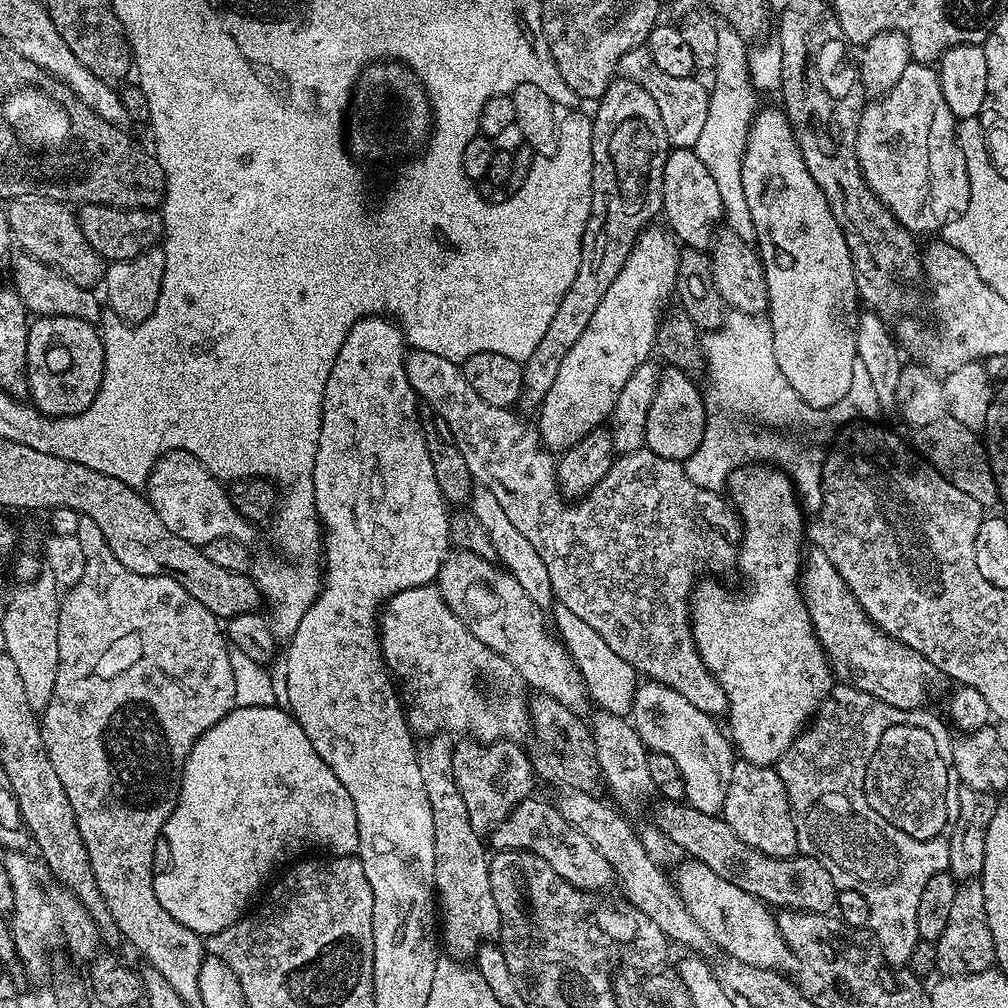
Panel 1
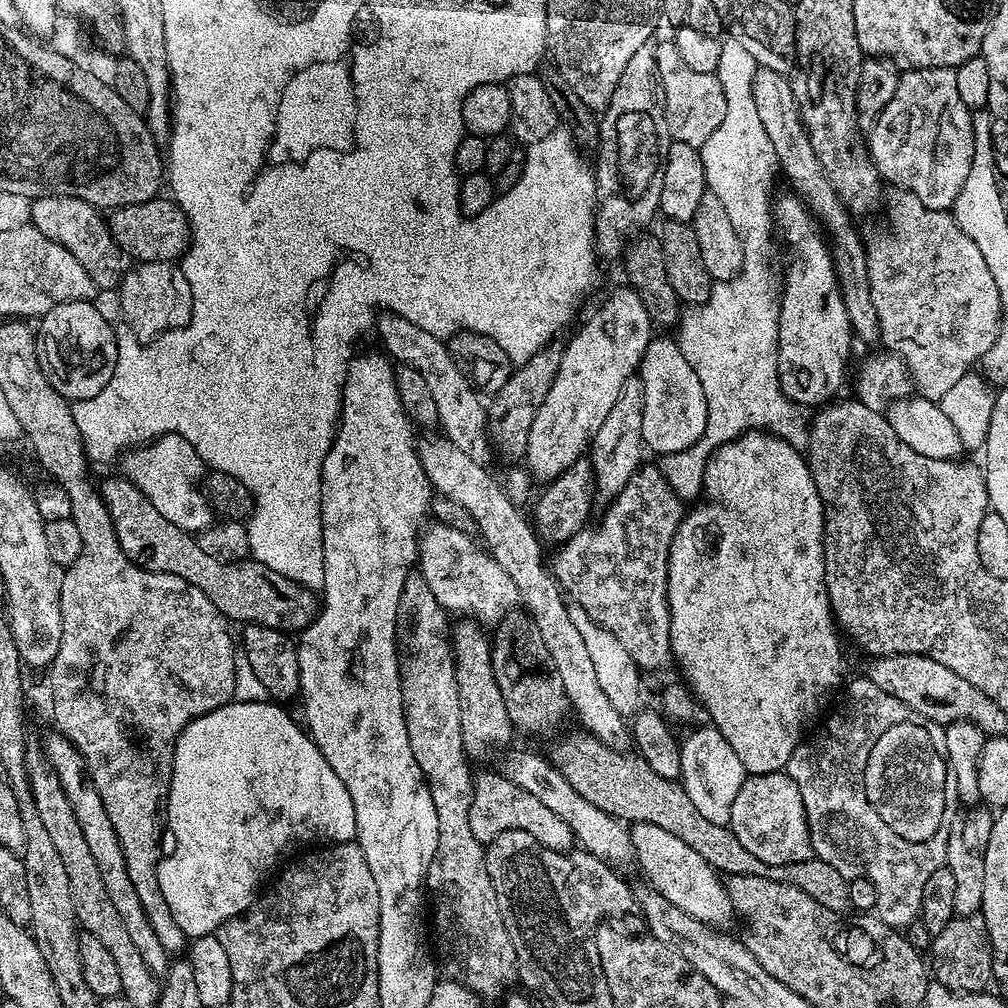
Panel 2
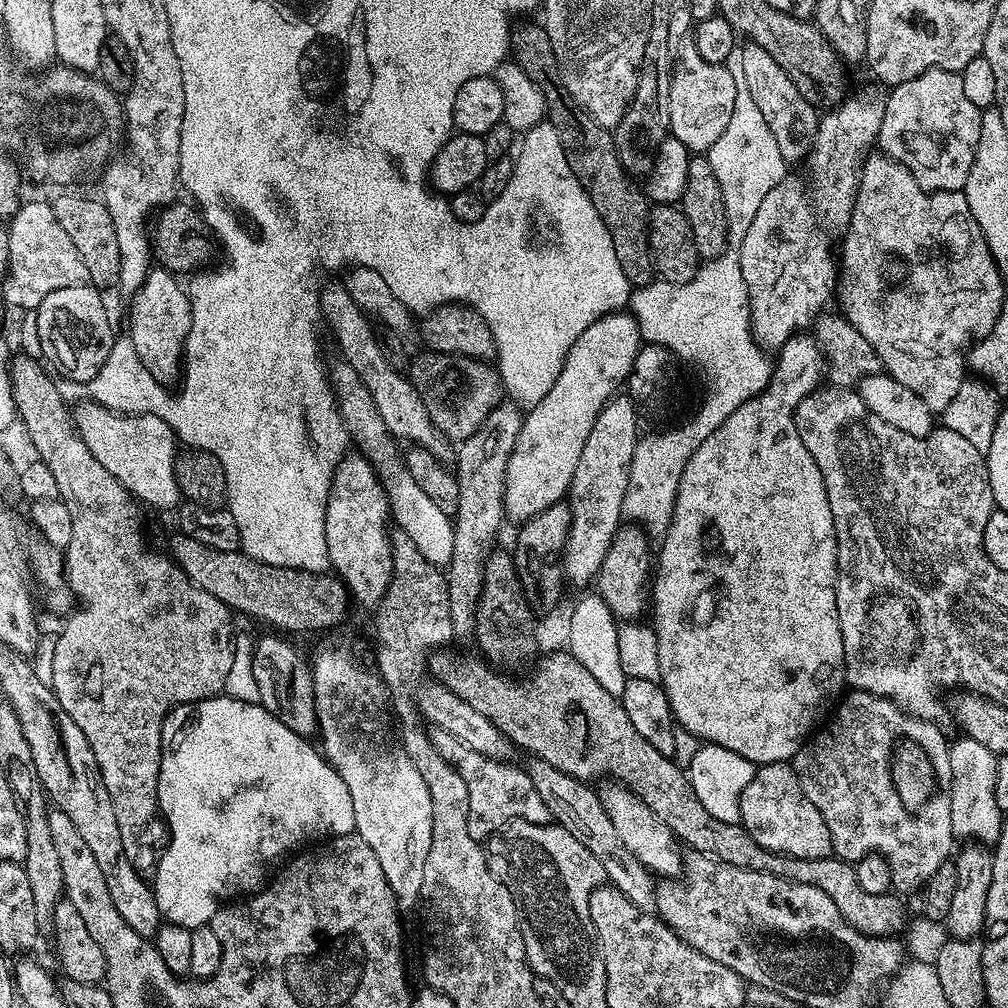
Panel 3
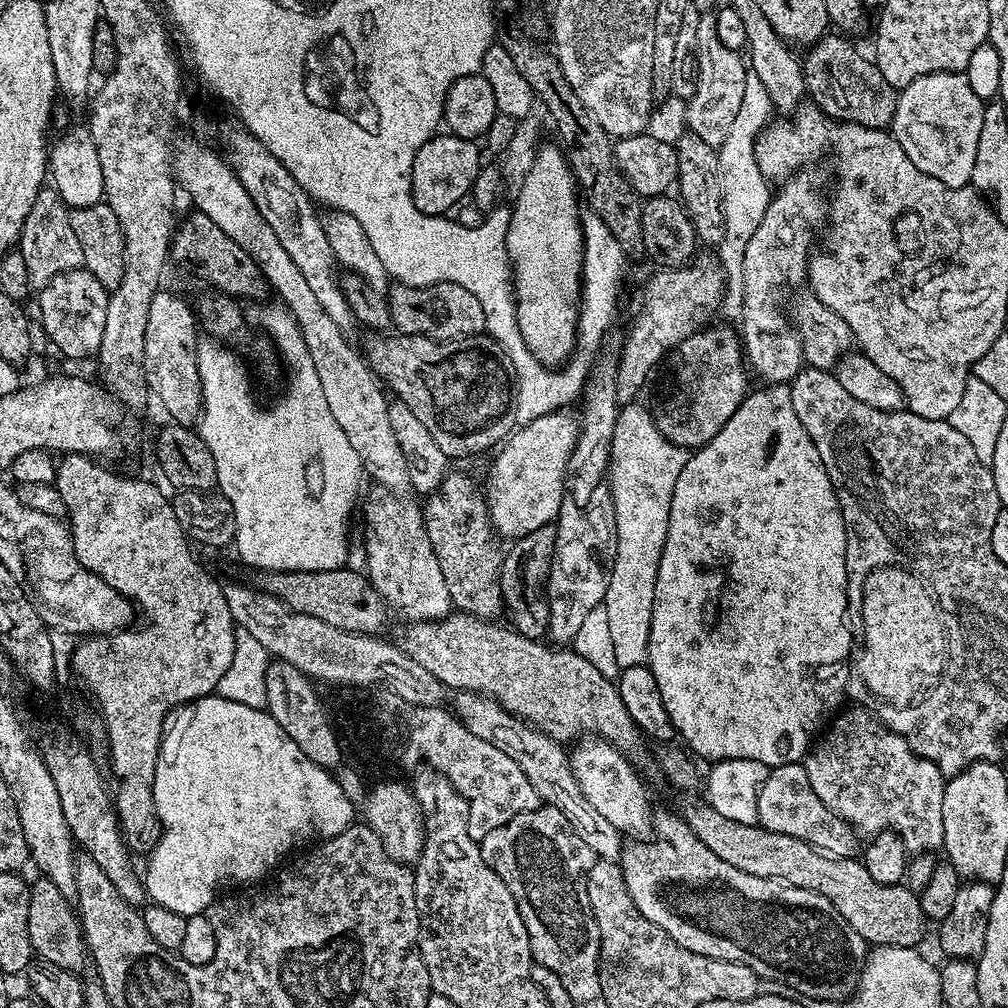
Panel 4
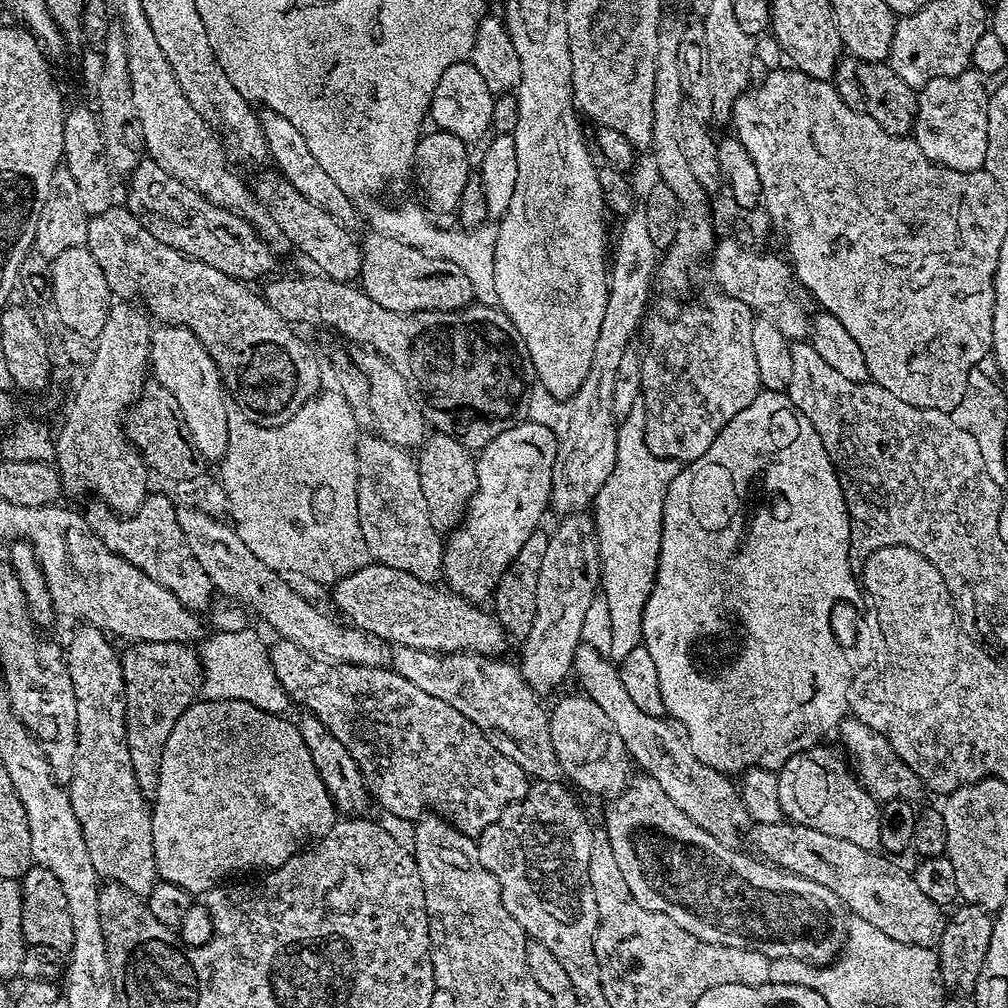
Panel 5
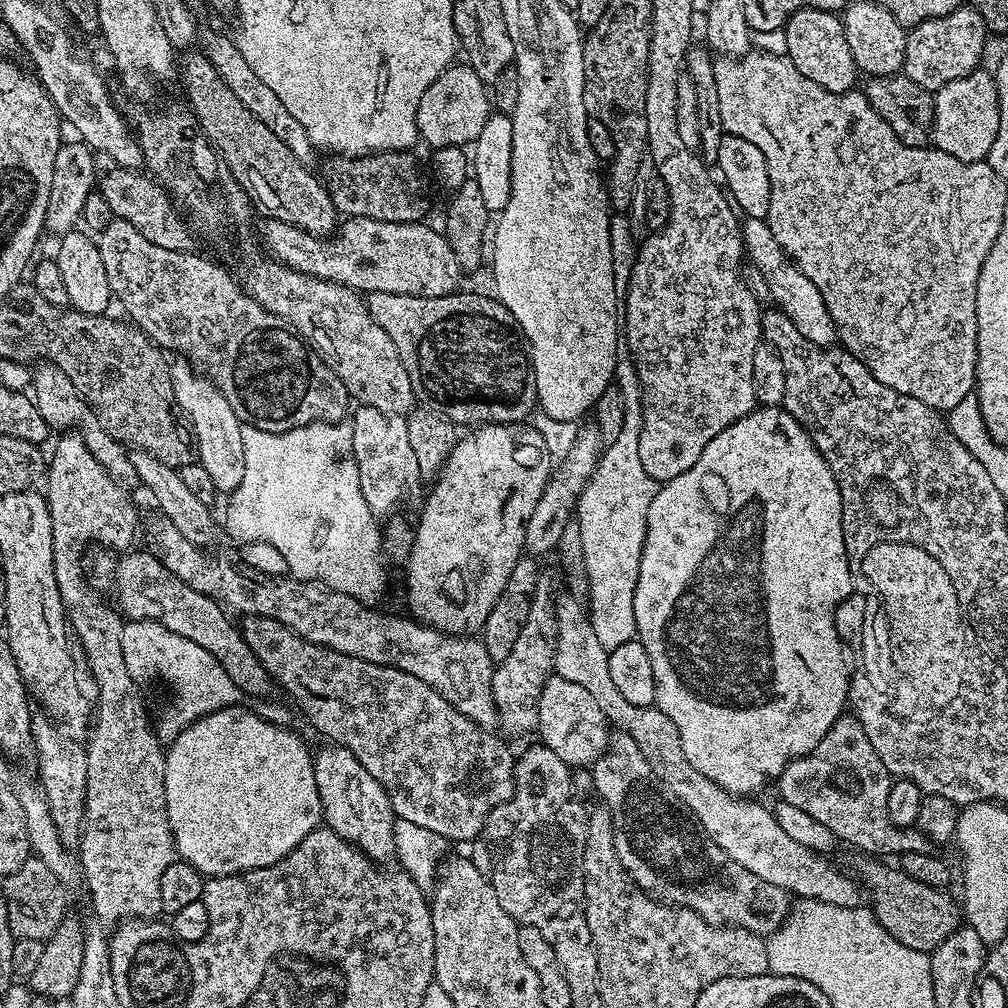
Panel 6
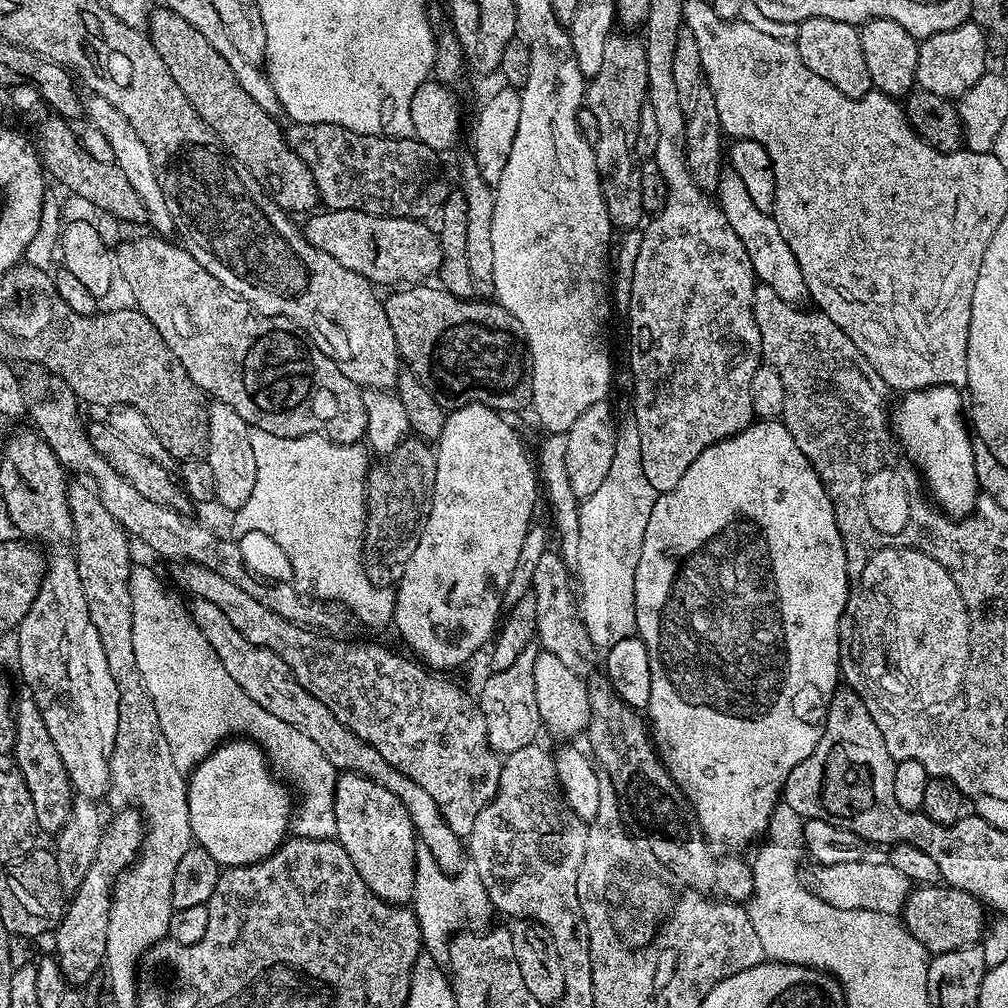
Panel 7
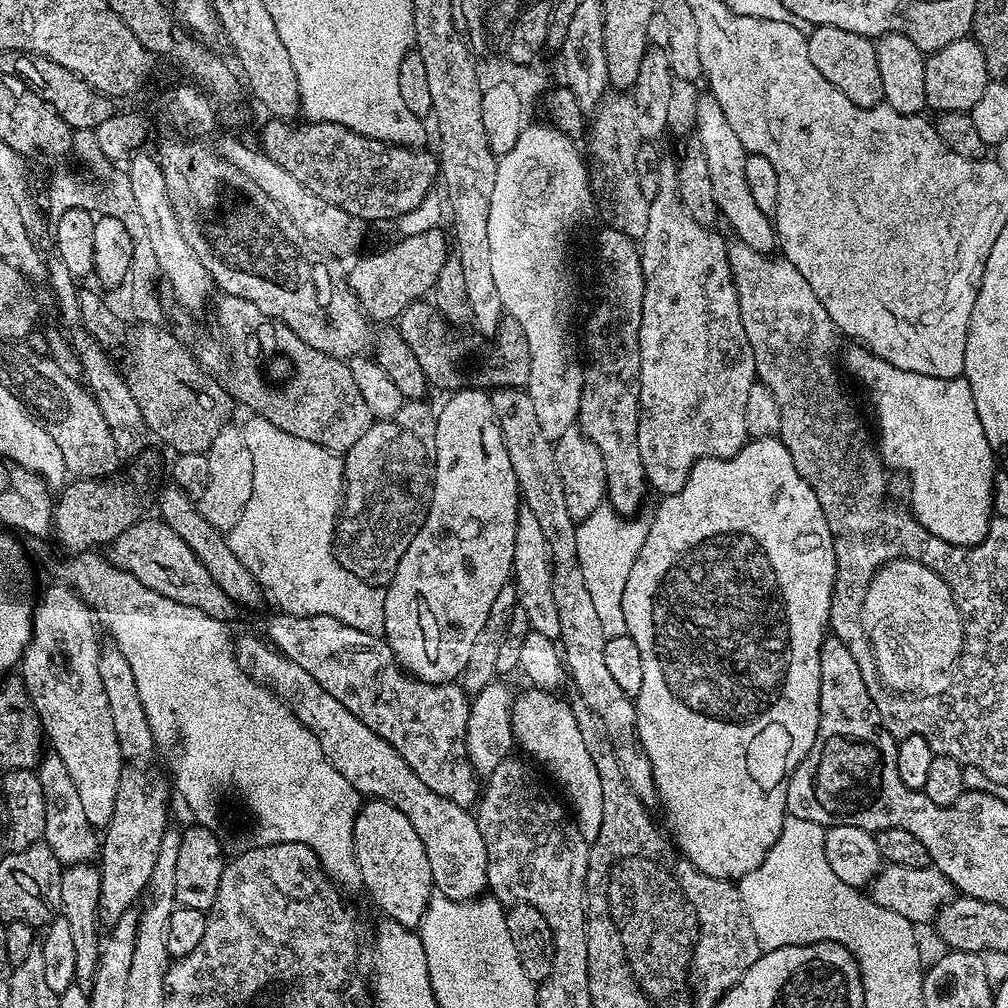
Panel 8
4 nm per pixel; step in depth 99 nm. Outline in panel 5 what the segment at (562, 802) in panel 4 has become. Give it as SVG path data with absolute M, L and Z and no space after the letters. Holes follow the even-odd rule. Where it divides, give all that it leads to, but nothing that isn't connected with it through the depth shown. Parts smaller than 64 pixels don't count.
M397 647L390 652L392 671L474 722L474 726L484 732L484 737L498 751L506 754L510 762L518 762L529 778L533 781L559 781L562 773L551 742L549 713L540 705L541 697L524 681L519 667L515 663L505 662L502 658L478 656L470 652L437 654Z

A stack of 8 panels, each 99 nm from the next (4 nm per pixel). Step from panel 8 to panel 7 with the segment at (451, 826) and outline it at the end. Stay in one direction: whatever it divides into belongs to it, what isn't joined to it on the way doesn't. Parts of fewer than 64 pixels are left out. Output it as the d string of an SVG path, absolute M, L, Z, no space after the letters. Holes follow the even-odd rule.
M193 599L191 603L190 615L198 626L198 630L202 632L202 638L206 638L206 642L214 650L218 662L222 662L226 674L234 682L238 682L238 686L244 691L246 698L250 698L255 704L262 706L262 710L266 710L266 714L274 714L274 718L282 718L282 722L294 726L294 730L302 730L302 734L306 734L306 738L313 740L322 749L322 754L326 754L326 758L330 758L330 762L336 769L357 772L378 782L378 786L386 786L386 790L394 793L402 802L402 806L406 806L412 819L412 825L416 828L417 837L423 847L428 848L430 854L434 854L434 862L438 862L438 866L442 866L442 870L455 873L461 867L462 861L460 859L465 859L466 848L462 843L462 838L458 834L454 834L454 830L450 830L450 826L442 818L434 798L430 798L430 794L426 794L426 790L422 790L422 786L418 786L410 778L406 778L406 774L394 770L394 766L390 766L386 762L386 758L382 758L382 754L378 754L378 750L374 750L372 746L355 736L349 728L342 726L342 722L338 722L334 718L334 714L330 714L330 710L326 710L326 706L322 706L322 702L318 702L318 698L314 698L314 694L307 692L296 681L290 666L286 666L286 662L282 662L282 658L278 658L278 654L274 654L262 646L254 646L254 642L242 638L242 634L238 634L238 630L234 630L234 626L230 626L226 614L222 614L222 610L218 610L218 606L214 606L214 602Z

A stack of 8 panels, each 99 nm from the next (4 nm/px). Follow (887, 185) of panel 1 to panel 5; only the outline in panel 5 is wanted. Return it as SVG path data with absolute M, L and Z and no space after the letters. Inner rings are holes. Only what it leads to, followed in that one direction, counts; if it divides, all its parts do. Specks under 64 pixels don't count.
M969 70L954 78L934 78L934 82L926 82L926 86L919 89L914 139L926 158L943 168L959 172L979 172L983 169L986 162L986 106L990 95L989 89L984 89L984 84L985 77L975 70Z

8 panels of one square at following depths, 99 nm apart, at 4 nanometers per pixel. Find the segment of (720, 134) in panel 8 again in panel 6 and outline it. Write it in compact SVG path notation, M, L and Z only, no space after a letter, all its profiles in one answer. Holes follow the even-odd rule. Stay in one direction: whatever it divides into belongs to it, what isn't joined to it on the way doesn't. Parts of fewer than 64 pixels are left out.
M747 218L743 221L742 231L744 233L744 250L751 267L760 272L762 278L768 283L768 296L773 300L775 307L790 322L794 322L796 329L802 334L802 338L810 338L823 348L831 348L837 343L838 333L834 318L830 318L830 310L826 310L826 302L822 302L822 294L818 294L818 286L798 270L798 266L778 246L774 234L770 234L770 226L767 220L758 218Z

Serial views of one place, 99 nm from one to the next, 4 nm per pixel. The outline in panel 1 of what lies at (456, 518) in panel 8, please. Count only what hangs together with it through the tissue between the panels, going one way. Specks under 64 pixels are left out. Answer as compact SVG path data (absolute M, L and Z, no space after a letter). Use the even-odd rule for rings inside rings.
M649 226L640 233L626 266L618 270L618 278L610 282L610 290L598 302L598 310L594 310L582 338L574 342L562 361L554 386L550 386L538 410L538 431L545 449L569 448L578 438L586 438L586 434L601 427L611 417L614 402L618 402L630 374L653 355L664 299L673 295L682 251L667 227L656 227Z

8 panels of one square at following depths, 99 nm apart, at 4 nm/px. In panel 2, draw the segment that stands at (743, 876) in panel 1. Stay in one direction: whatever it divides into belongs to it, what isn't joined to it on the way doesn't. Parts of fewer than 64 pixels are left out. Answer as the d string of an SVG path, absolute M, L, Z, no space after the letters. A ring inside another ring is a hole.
M584 730L578 732L577 736L568 736L558 741L550 751L550 759L562 778L566 778L566 782L570 782L570 786L574 786L574 790L586 798L586 802L598 806L598 810L606 810L606 814L632 824L653 824L662 826L662 830L670 830L674 838L682 838L686 846L702 854L702 858L706 858L708 865L716 869L717 873L770 878L810 894L814 902L822 902L822 906L830 910L841 914L849 911L848 881L838 870L834 870L834 866L815 858L806 862L770 866L754 858L754 854L750 854L750 850L746 850L746 846L734 838L731 828L710 822L698 814L683 783L662 778L662 774L656 774L638 754L606 746Z

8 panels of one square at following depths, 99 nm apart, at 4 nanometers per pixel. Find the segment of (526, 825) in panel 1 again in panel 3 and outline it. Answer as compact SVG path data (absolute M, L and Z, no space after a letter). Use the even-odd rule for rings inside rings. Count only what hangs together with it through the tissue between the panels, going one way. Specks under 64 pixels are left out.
M436 728L431 737L442 758L456 767L458 774L462 774L462 782L466 782L470 790L470 838L487 841L488 837L493 836L498 829L505 828L511 820L546 824L553 819L552 811L546 806L542 794L534 790L534 782L523 767L514 768L513 763L486 758L486 754L478 754L470 750L470 746L462 746L454 734L446 734L446 730L441 728Z

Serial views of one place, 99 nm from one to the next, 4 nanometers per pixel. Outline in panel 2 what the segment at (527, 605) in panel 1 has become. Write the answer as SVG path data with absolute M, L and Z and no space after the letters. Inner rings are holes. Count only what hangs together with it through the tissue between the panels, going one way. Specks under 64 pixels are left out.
M439 522L430 524L418 536L418 575L430 586L430 594L438 598L445 613L457 612L457 617L487 626L498 623L504 612L520 604L518 586L510 574L469 533Z

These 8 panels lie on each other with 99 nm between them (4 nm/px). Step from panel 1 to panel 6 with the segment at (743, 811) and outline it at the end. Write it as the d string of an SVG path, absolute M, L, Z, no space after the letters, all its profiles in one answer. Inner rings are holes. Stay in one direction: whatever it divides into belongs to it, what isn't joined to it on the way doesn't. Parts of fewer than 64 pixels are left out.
M841 714L830 726L826 738L810 754L798 757L785 768L778 781L783 803L798 806L805 814L810 814L817 822L822 822L826 830L830 830L837 841L853 844L861 848L864 854L871 854L876 858L899 857L906 852L932 852L934 844L919 831L916 826L900 828L888 816L886 798L890 794L893 777L889 775L882 758L874 754L874 746L870 746L870 738L866 738L865 724L858 722L855 714Z

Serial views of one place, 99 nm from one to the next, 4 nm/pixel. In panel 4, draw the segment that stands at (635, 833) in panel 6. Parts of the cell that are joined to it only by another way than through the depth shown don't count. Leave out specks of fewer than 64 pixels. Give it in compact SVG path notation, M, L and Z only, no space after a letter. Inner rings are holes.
M657 811L652 817L652 832L656 840L636 838L625 843L618 863L634 906L638 906L654 926L662 926L678 946L686 946L686 950L694 950L694 954L706 954L706 958L742 962L750 966L761 981L785 980L794 991L801 992L796 994L809 996L813 1002L846 1000L856 991L870 945L858 930L845 924L830 898L821 892L811 892L782 880L758 878L758 874L746 874L746 870L730 866L730 862L718 858L718 854L690 830L683 815Z

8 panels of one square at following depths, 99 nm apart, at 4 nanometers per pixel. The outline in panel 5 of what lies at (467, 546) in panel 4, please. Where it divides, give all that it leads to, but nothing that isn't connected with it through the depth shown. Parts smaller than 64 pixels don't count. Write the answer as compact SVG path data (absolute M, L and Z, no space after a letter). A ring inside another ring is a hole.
M433 431L420 445L415 462L418 478L422 482L422 498L426 498L426 510L433 529L440 534L451 533L464 519L464 512L478 486L476 456L462 447L453 436Z

